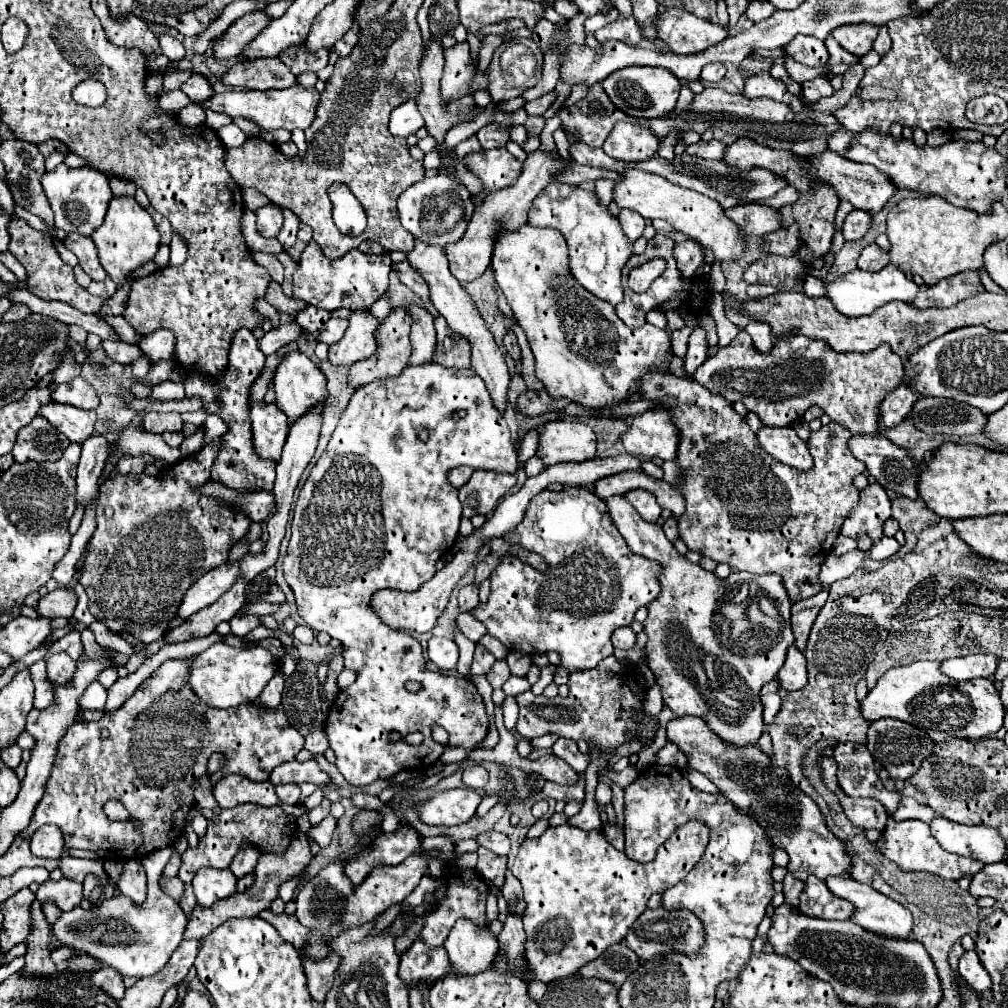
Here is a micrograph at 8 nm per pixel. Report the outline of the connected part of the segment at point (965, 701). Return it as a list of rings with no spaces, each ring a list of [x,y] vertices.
[[[910,663],[888,669],[860,703],[866,721],[894,717],[924,729],[936,743],[948,739],[984,739],[998,733],[1004,725],[1004,705],[990,679],[954,681],[938,671],[938,663]]]

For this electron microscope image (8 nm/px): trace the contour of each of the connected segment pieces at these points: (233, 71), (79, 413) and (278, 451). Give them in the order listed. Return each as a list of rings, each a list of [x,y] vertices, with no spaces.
[[[256,59],[256,61],[238,61],[228,69],[222,77],[226,85],[246,87],[246,89],[288,89],[298,85],[290,67],[286,67],[280,59]]]
[[[48,403],[40,411],[52,425],[56,425],[70,443],[84,443],[94,433],[96,411],[66,407],[60,403]]]
[[[254,403],[250,409],[252,421],[252,443],[256,437],[254,453],[262,459],[272,459],[278,463],[282,455],[282,447],[288,437],[288,419],[286,413],[278,411],[276,403]]]

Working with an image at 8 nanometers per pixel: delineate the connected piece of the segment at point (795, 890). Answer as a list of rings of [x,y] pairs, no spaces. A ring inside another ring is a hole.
[[[790,871],[786,873],[786,877],[784,877],[784,895],[786,895],[786,903],[790,903],[790,905],[798,905],[798,895],[800,895],[800,891],[802,891],[802,887],[804,887],[804,883],[800,881],[800,879],[796,879]]]

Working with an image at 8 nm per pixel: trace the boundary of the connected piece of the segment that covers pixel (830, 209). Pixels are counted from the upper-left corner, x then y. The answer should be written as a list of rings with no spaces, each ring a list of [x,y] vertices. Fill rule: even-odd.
[[[820,185],[814,195],[800,195],[800,199],[794,205],[786,205],[782,207],[782,227],[790,227],[790,225],[798,225],[800,227],[800,235],[804,241],[804,247],[798,251],[798,257],[804,259],[806,263],[812,261],[812,257],[824,257],[830,249],[830,241],[834,235],[834,215],[838,209],[840,201],[834,193],[832,187]]]

